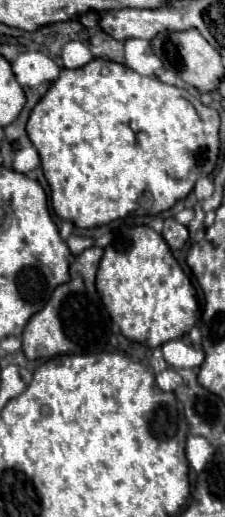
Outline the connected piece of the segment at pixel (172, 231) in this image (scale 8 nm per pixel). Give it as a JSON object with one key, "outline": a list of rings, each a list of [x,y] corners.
{"outline":[[[168,217],[168,219],[164,219],[162,237],[170,245],[170,249],[180,249],[188,241],[188,229],[184,225],[180,225],[176,219]]]}

